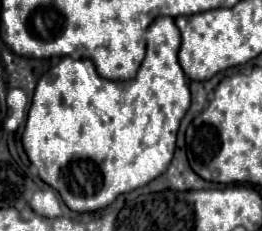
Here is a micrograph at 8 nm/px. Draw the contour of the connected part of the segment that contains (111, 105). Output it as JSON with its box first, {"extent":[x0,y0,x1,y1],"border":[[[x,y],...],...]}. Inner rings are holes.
{"extent":[23,17,191,211],"border":[[[159,17],[147,29],[147,55],[135,79],[103,79],[89,59],[73,57],[63,57],[59,65],[39,79],[23,131],[23,149],[29,161],[37,167],[39,177],[59,191],[61,199],[71,211],[101,211],[119,195],[143,187],[167,171],[175,151],[179,123],[191,101],[189,83],[177,59],[179,45],[181,33],[175,21],[171,17]]]}

